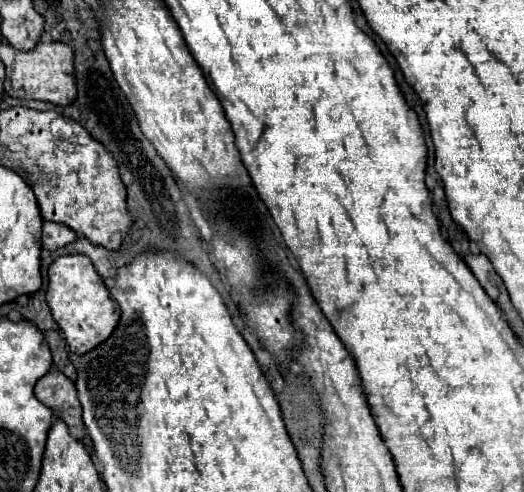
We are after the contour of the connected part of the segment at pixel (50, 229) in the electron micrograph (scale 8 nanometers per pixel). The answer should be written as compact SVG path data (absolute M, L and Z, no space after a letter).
M43 222L43 236L41 236L41 244L47 250L57 250L69 242L73 242L77 238L77 234L67 228L65 224L59 222Z

